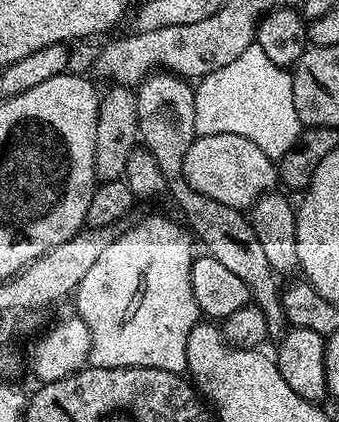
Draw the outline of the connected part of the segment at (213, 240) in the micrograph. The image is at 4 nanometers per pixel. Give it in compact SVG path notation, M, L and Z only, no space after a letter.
M189 182L175 184L175 195L172 196L171 200L174 206L179 207L179 212L183 215L181 217L182 223L189 229L192 237L198 243L199 240L203 243L202 251L208 256L217 258L217 262L221 262L221 266L226 266L232 274L237 274L237 278L241 278L241 282L245 282L245 286L249 286L249 294L253 303L261 310L261 314L265 314L268 337L275 342L282 340L283 335L289 331L289 325L285 316L281 283L279 284L280 277L273 270L273 266L269 266L269 258L265 255L265 249L262 248L250 219L240 209L225 206L225 202L217 202L217 198L209 198L205 194L193 190L193 186L189 186Z

